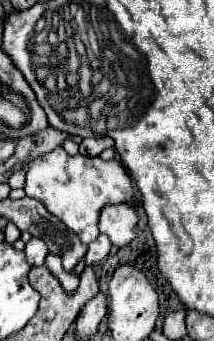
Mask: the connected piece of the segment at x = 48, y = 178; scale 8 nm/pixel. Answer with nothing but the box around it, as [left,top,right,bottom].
[25,148,135,244]

